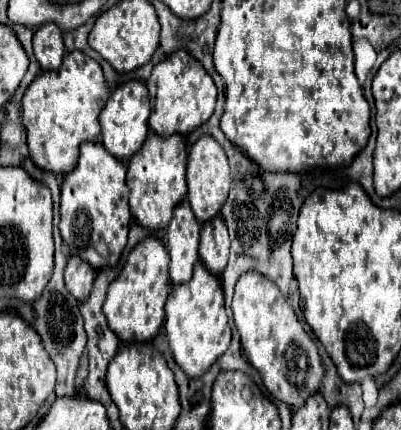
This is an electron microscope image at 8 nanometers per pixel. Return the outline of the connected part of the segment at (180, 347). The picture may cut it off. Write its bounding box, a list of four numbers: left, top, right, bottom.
[165,262,231,378]

